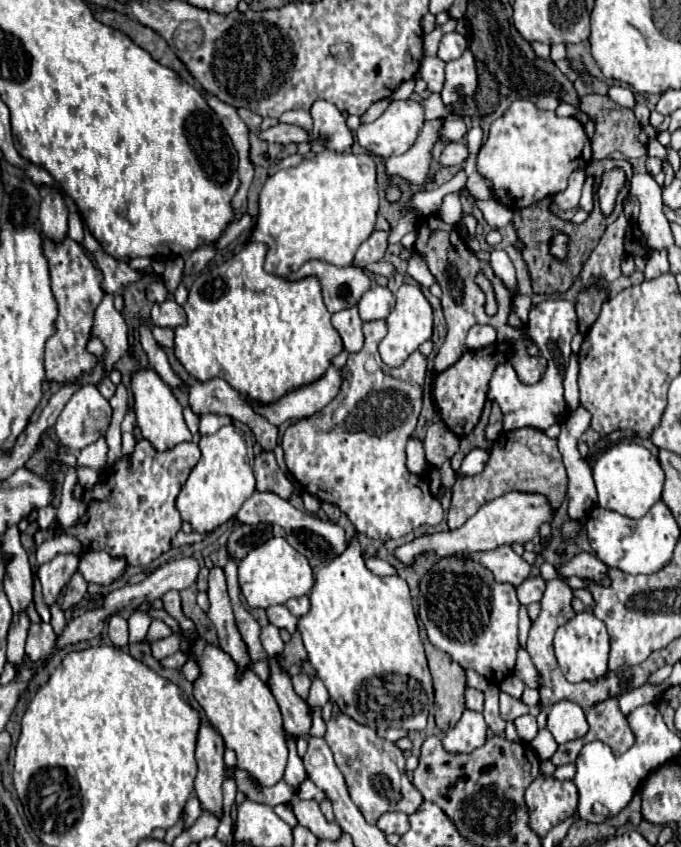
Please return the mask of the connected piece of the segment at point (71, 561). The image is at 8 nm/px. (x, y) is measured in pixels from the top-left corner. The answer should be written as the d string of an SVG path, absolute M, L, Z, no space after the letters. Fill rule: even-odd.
M68 553L68 555L56 555L50 563L38 567L38 579L42 583L42 595L48 607L56 603L60 591L66 587L70 577L76 573L78 561L80 561L78 555Z

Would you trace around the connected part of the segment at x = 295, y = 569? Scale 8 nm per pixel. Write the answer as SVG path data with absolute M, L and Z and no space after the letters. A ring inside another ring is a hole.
M272 537L264 545L250 551L238 563L240 589L250 607L270 607L278 603L286 603L292 597L302 597L314 587L314 573L308 559L298 553L284 537Z

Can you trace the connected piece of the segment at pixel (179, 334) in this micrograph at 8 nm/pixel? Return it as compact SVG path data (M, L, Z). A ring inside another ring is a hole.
M250 243L224 265L200 273L190 287L188 301L184 303L188 323L174 329L176 359L194 379L228 379L228 383L238 393L244 391L244 395L260 403L272 403L272 399L280 399L284 391L312 383L312 379L324 375L324 371L330 367L332 357L344 349L342 339L332 327L330 313L322 301L320 281L314 275L290 281L286 277L266 273L266 253L268 245Z

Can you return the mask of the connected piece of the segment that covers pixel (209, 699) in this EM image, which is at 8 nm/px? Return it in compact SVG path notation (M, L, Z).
M196 641L192 645L192 657L198 661L202 671L200 679L194 683L194 699L202 705L210 723L220 731L226 747L236 753L236 767L252 773L260 785L266 787L282 781L288 761L288 747L282 715L272 691L250 669L242 675L242 679L236 679L236 663L232 663L224 651L210 647L206 641Z

